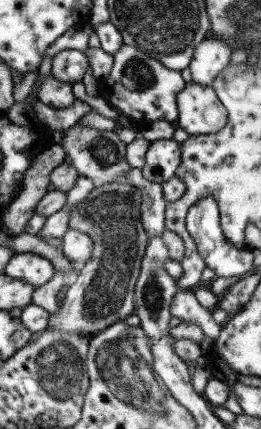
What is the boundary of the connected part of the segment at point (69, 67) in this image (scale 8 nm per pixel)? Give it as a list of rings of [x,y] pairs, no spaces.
[[[65,49],[51,58],[51,74],[72,86],[82,82],[89,69],[88,58],[80,50]]]

